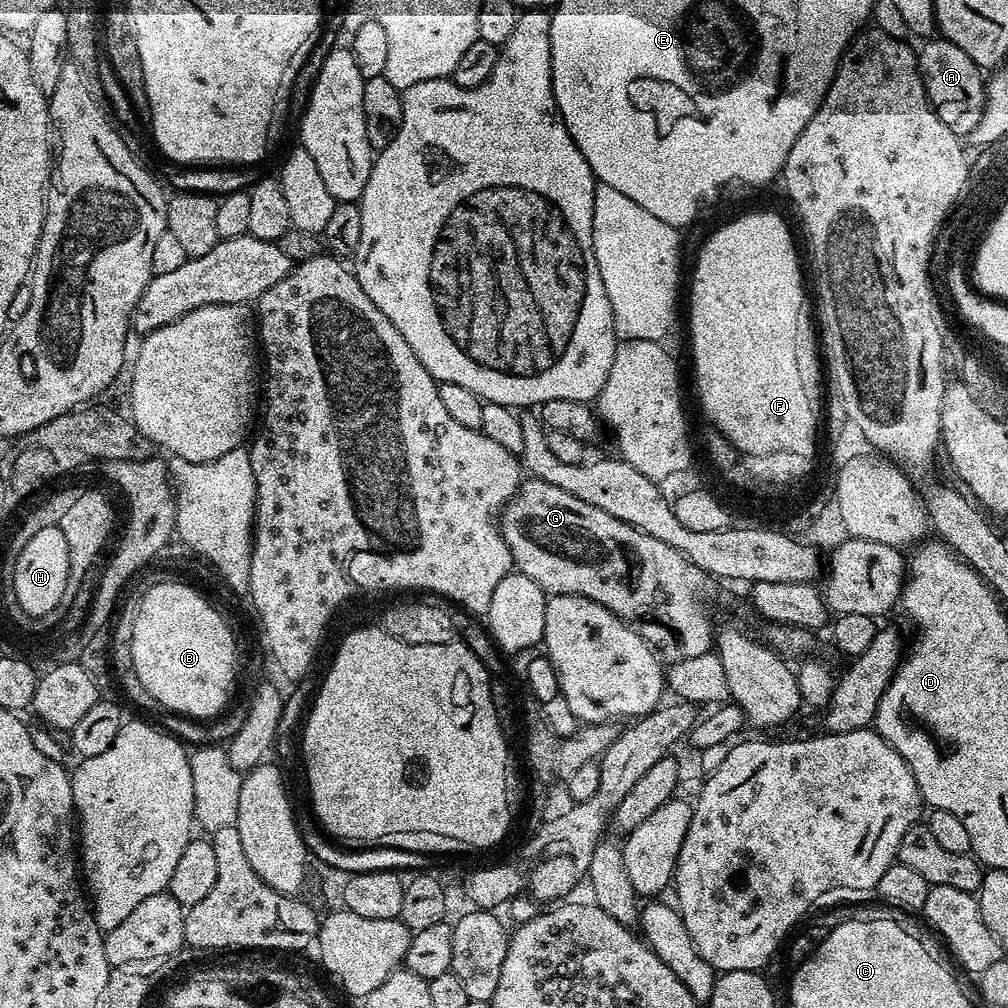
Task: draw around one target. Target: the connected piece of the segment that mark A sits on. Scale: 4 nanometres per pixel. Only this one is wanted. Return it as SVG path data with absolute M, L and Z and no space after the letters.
M943 38L929 39L924 49L919 49L920 77L933 110L950 126L950 130L961 138L975 133L976 123L984 113L985 77L982 69L971 60L966 51L960 50L952 41Z

